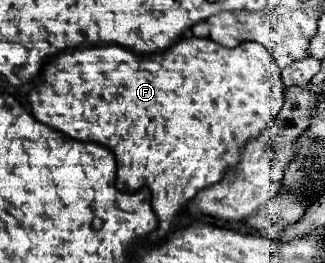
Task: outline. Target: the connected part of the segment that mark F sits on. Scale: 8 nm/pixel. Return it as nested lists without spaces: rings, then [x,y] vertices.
[[[187,35],[177,39],[169,49],[165,51],[157,51],[157,53],[149,53],[149,55],[135,55],[133,51],[121,47],[121,45],[97,45],[97,47],[77,47],[71,51],[63,51],[57,57],[49,59],[43,65],[41,71],[41,83],[32,90],[28,96],[31,107],[31,113],[37,121],[49,125],[51,129],[57,129],[77,141],[93,141],[99,145],[107,145],[107,149],[113,151],[115,159],[117,159],[117,189],[123,191],[137,191],[141,187],[147,187],[153,195],[153,211],[158,218],[157,230],[149,236],[153,243],[162,240],[167,232],[171,229],[173,217],[183,209],[183,205],[187,201],[191,201],[201,189],[211,187],[213,183],[217,183],[223,173],[227,171],[227,167],[235,165],[235,161],[239,161],[239,149],[245,141],[257,137],[267,125],[271,125],[271,121],[275,119],[275,113],[279,113],[281,105],[283,105],[283,81],[281,81],[281,69],[275,65],[275,61],[271,61],[271,55],[267,53],[267,49],[263,45],[259,45],[257,41],[243,41],[237,47],[229,49],[223,47],[219,43],[215,43],[213,39],[203,39],[203,37],[195,37],[195,35]]]

